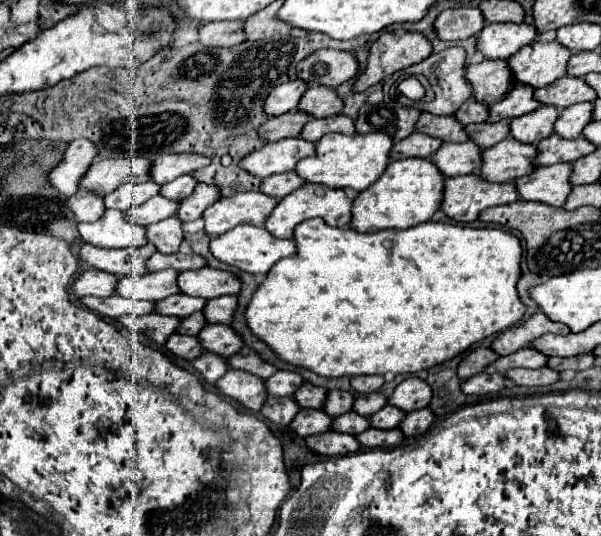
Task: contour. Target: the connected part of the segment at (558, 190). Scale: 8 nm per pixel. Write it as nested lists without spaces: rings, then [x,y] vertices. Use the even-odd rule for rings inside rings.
[[[572,163],[548,165],[542,169],[534,169],[530,175],[520,177],[516,181],[516,191],[522,201],[536,201],[550,207],[562,207],[572,185],[568,181]]]

